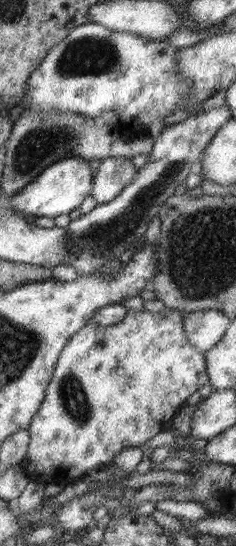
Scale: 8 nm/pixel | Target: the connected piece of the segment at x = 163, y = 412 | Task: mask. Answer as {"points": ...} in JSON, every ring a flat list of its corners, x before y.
{"points":[[165,309,160,313,150,313,150,311,128,311,125,319,116,322,108,327,92,327,90,323,82,327,63,348,60,357,57,359,54,375,45,389,45,396,42,406,38,409,38,414,28,425,29,445,26,457,22,461,22,466,30,475,40,475,48,481,54,483,70,483,78,479,84,479,90,469,96,467,106,468,107,464,114,459,123,449,134,447,145,447,160,431,171,429,173,418,182,405,185,405,188,397,199,391,202,386,208,385,208,372,206,372,205,353,195,349,184,332,181,319,182,313]]}

